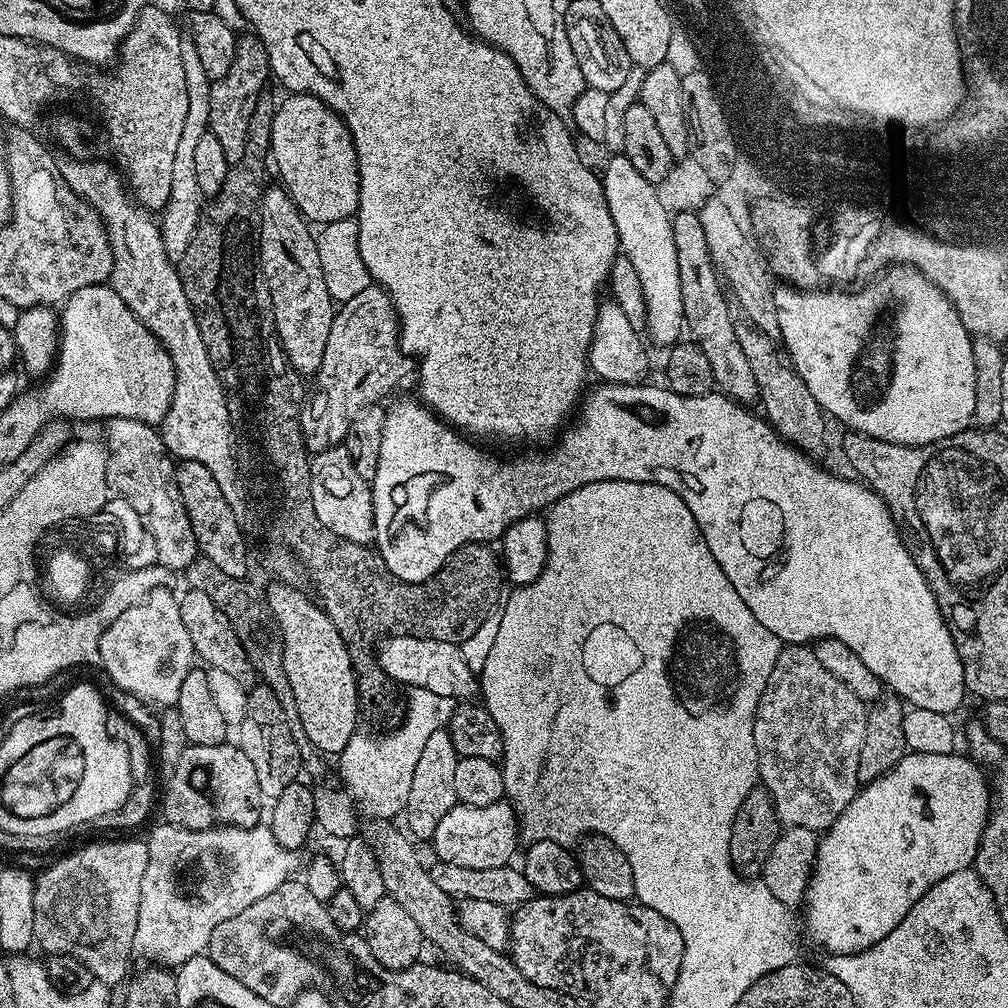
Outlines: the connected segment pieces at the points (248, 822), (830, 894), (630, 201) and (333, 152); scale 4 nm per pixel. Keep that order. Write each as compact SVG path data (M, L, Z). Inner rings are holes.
M232 742L218 746L188 744L182 750L173 776L167 780L166 788L163 819L169 824L178 824L181 828L253 828L255 824L261 823L260 811L266 808L265 798L258 790L258 774L254 774L254 762L250 762L250 758L246 758L240 747Z
M909 751L898 766L863 785L846 810L819 837L816 867L802 905L802 928L807 939L809 936L818 947L825 948L825 953L845 956L882 942L930 886L942 882L942 878L950 878L954 870L975 863L979 837L988 825L990 780L987 775L984 777L985 769L977 761L958 755L955 751L946 754Z
M622 154L607 157L608 169L602 172L602 183L606 202L610 210L610 218L614 218L614 226L618 230L620 252L638 269L638 279L642 282L642 294L646 294L646 336L656 344L671 346L681 339L680 331L686 328L684 311L682 310L682 278L678 278L678 254L674 250L674 230L672 216L658 202L656 185L646 182L634 166L630 166L630 158Z
M294 92L285 97L277 103L272 119L270 160L273 165L304 164L304 192L293 188L296 176L292 172L282 173L279 183L287 189L304 219L313 225L323 226L355 217L360 197L360 175L348 127L336 111L308 92Z

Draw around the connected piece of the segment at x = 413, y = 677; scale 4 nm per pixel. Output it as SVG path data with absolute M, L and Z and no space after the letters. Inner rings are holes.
M430 636L389 637L378 652L378 663L389 681L408 684L409 689L430 690L430 694L457 694L473 692L478 688L477 673L466 662L459 647L451 639Z

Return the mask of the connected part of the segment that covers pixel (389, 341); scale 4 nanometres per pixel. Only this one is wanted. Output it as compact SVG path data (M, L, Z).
M368 287L341 303L335 309L333 325L326 338L322 366L314 377L316 389L310 392L300 409L300 433L304 435L305 449L315 454L343 445L354 418L367 408L379 405L380 399L394 391L396 383L411 372L413 375L413 361L400 351L398 343L396 307L383 288Z

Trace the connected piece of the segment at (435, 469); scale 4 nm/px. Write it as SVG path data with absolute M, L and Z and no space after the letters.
M597 383L597 388L592 393L589 391L579 405L580 421L576 425L573 423L547 449L549 452L545 456L528 456L525 460L500 461L498 457L483 452L480 449L483 447L479 443L473 442L469 437L457 432L451 424L445 424L431 408L425 406L419 399L400 400L397 404L387 405L382 426L382 450L378 450L378 470L370 481L376 528L375 551L383 557L385 566L397 579L411 581L413 584L426 582L431 576L436 575L436 571L446 562L446 558L450 558L450 554L454 554L454 550L458 550L463 544L488 544L493 542L492 540L499 541L505 530L514 522L525 520L528 516L547 509L566 494L570 494L590 482L625 480L626 482L661 484L674 490L674 494L678 494L682 498L682 502L686 502L686 506L690 506L690 514L694 514L694 522L698 522L698 530L702 530L702 538L706 538L706 546L710 546L710 554L714 558L714 562L718 562L718 566L722 566L722 574L726 574L726 578L730 578L730 586L734 586L734 590L738 590L738 598L742 598L742 602L746 602L746 606L750 606L750 614L754 614L754 618L758 618L758 622L762 622L762 626L766 626L766 630L770 630L770 634L777 636L785 645L808 646L817 640L829 638L838 642L846 642L846 646L850 646L850 650L854 650L854 654L858 654L858 658L862 658L862 662L866 662L870 674L877 676L885 689L891 690L911 707L947 714L954 713L955 708L963 702L964 696L966 697L962 662L958 658L958 650L954 646L954 638L950 634L948 623L942 618L938 602L934 598L922 570L916 565L915 555L910 551L909 545L894 519L893 509L885 504L884 497L872 491L859 479L839 480L834 473L819 468L816 465L819 463L813 457L799 452L793 444L787 444L772 429L772 425L764 419L763 415L756 413L755 416L752 410L745 405L719 391L713 390L706 393L705 396L683 396L670 391L667 386L660 385L659 388L658 385L652 383Z

